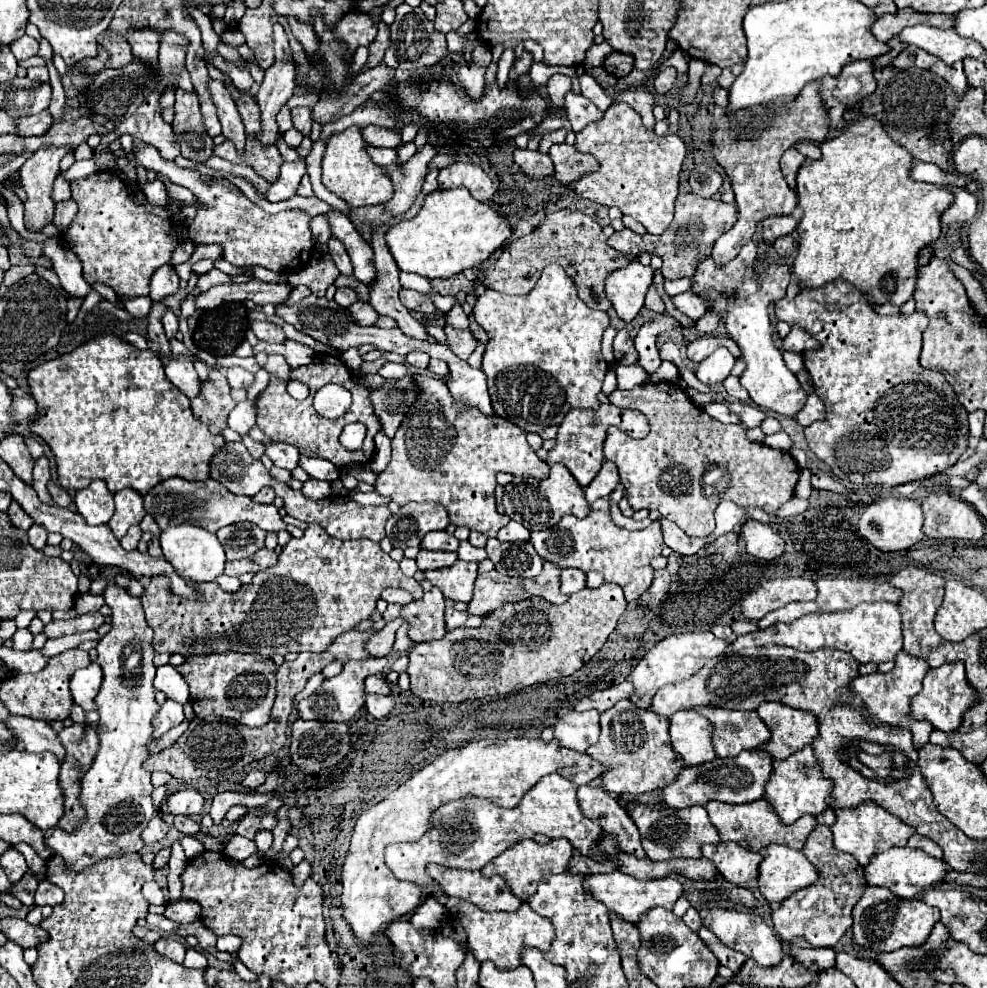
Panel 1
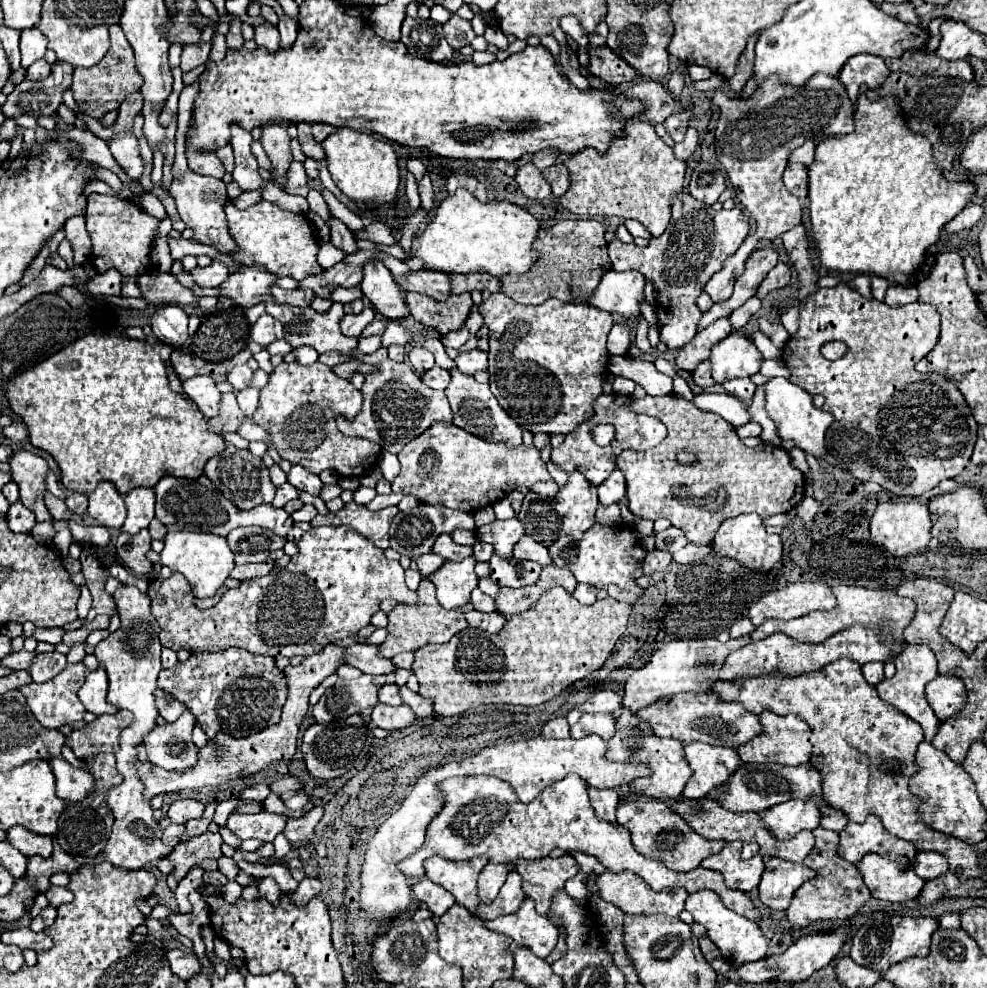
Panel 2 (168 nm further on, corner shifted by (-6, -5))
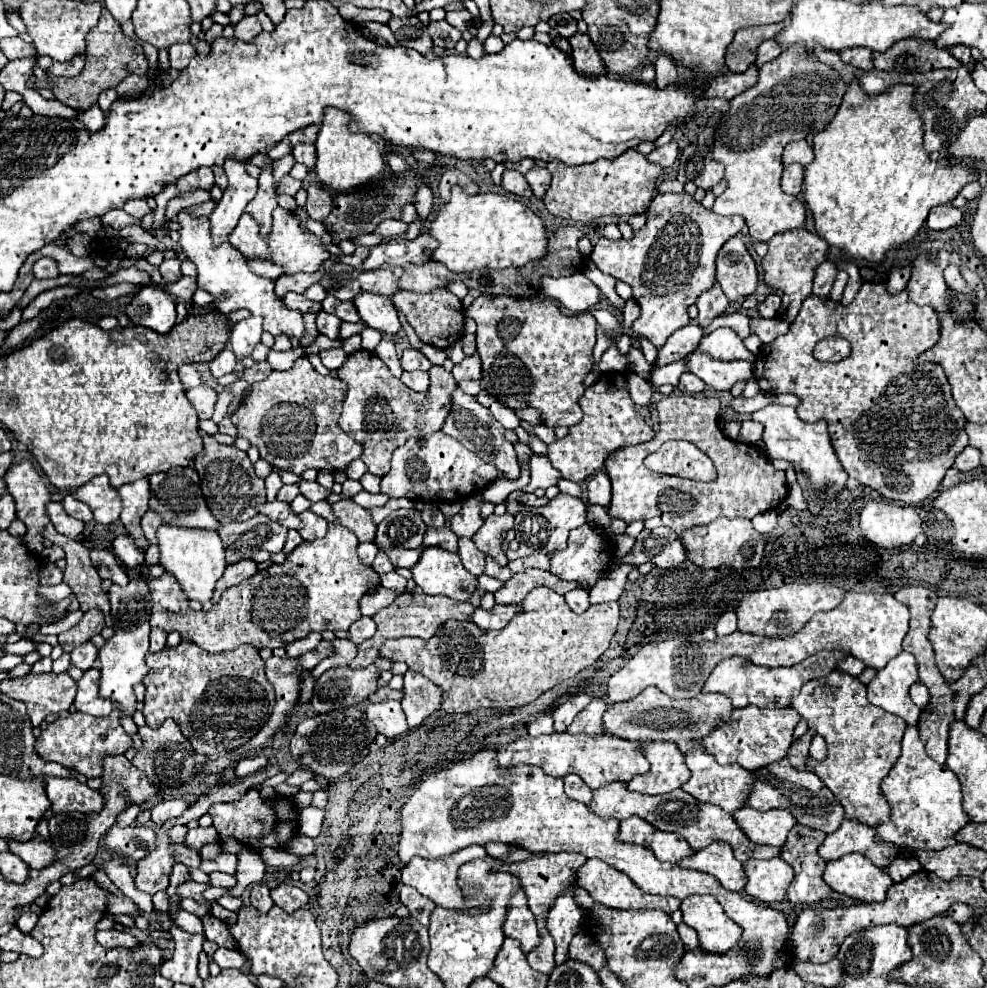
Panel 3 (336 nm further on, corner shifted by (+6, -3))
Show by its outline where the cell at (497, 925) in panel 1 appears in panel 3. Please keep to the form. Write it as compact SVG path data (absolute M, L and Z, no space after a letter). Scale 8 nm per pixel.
M519 888L509 904L507 904L507 916L503 922L503 932L509 938L515 938L521 942L521 950L527 954L533 948L537 948L541 944L541 936L537 930L537 920L533 916L533 912L527 906L527 896L525 892Z

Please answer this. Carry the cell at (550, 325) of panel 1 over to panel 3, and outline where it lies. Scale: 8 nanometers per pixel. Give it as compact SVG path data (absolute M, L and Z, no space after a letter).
M487 294L475 298L471 308L465 310L477 322L477 352L483 362L483 380L481 386L495 396L505 406L519 410L525 404L535 406L543 418L545 426L573 426L583 418L579 408L579 398L585 392L583 378L593 368L593 346L595 346L595 328L597 322L591 314L581 312L575 318L569 318L559 312L559 308L551 300L531 302L531 300L515 300L509 296L497 296L491 300Z

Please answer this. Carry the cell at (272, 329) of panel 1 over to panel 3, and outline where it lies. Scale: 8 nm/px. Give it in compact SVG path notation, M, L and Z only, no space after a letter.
M249 316L237 324L233 324L231 328L231 346L233 346L233 352L237 356L237 374L243 372L243 366L241 366L241 358L245 356L251 356L253 348L261 342L261 318L259 316Z

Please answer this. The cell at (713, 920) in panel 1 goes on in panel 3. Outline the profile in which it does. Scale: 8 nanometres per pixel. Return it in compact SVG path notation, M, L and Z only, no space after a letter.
M687 896L681 912L683 922L697 932L699 944L707 952L725 954L741 938L741 930L713 896Z

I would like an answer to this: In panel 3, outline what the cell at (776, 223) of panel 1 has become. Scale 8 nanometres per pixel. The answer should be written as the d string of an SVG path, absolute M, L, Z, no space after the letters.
M733 236L717 254L717 284L729 284L729 300L743 300L757 288L757 268L745 244Z

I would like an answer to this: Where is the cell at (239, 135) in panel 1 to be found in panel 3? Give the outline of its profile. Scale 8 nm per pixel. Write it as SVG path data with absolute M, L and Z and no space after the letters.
M227 160L223 170L229 178L229 186L223 192L221 202L209 216L211 236L213 236L215 246L229 240L229 234L235 230L247 202L251 202L251 198L255 196L255 190L257 190L257 180L245 172L245 164Z

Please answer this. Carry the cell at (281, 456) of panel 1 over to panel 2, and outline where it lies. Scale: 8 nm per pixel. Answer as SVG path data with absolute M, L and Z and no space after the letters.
M293 464L289 474L287 474L287 482L291 486L295 486L297 490L307 490L311 494L319 494L323 482L319 480L317 474L311 474L307 468L303 468L301 464Z

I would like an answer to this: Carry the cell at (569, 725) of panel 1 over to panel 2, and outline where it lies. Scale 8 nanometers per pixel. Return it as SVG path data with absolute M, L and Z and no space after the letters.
M583 714L577 724L571 726L573 738L583 738L587 734L597 734L609 740L615 732L615 718L611 714Z

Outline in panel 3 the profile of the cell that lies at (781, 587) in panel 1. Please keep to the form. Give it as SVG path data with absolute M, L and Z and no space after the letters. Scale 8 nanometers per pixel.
M819 582L785 584L781 588L751 592L737 606L739 630L747 634L769 636L769 638L787 638L787 636L797 634L813 618L813 614L821 610L833 610L843 600L843 596L845 596L845 590L837 586L823 586Z

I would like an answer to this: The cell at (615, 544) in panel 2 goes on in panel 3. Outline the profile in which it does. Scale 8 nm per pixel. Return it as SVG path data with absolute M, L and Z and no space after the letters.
M583 524L571 530L567 550L551 554L551 574L593 586L611 568L613 556L613 544Z

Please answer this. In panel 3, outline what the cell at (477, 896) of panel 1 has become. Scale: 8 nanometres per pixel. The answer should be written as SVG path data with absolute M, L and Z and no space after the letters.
M471 845L459 850L459 852L449 854L449 856L443 856L443 858L431 858L431 860L429 858L413 858L409 864L405 864L405 868L401 872L401 882L407 884L407 886L413 886L415 890L419 890L419 894L427 896L437 906L461 910L463 908L463 894L457 888L457 872L459 872L459 866L474 859L483 858L485 855L487 853L483 846Z

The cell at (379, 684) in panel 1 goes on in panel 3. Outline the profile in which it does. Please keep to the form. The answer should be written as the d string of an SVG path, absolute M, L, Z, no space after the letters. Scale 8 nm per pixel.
M381 686L375 694L369 696L369 702L385 702L385 700L401 700L403 690L393 690L389 686Z

